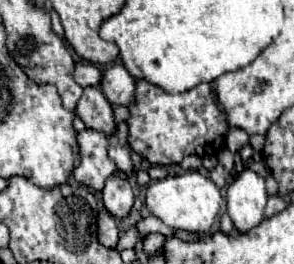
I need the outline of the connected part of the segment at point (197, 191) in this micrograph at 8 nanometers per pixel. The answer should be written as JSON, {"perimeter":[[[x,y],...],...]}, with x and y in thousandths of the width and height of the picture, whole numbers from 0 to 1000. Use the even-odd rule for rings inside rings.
{"perimeter":[[[629,652],[616,667],[527,682],[507,697],[493,735],[493,780],[500,795],[554,833],[588,871],[636,871],[636,879],[711,879],[724,841],[745,818],[745,773],[752,735],[745,712],[718,689],[711,667],[690,667],[677,652]]]}

